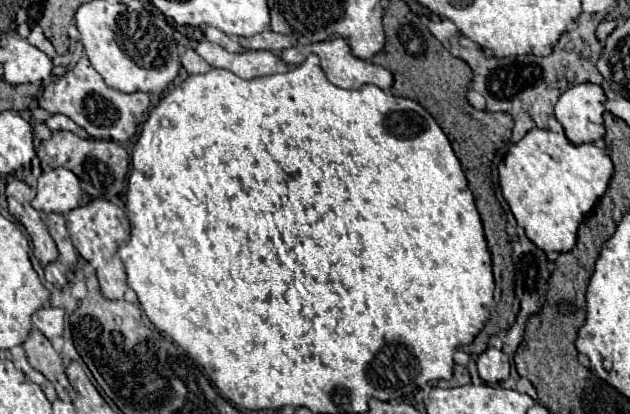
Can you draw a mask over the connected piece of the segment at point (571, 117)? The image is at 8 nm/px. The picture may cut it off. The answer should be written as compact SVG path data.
M592 82L568 88L554 106L554 116L564 126L568 140L574 144L596 142L604 136L604 112L606 94Z

